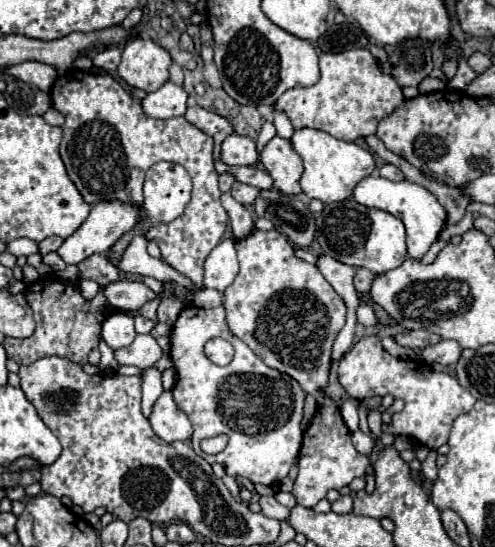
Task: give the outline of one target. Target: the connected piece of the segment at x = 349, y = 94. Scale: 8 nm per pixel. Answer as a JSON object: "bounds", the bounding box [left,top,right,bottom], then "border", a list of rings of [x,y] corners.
{"bounds":[276,49,404,141],"border":[[[350,49],[350,51],[342,51],[342,53],[322,53],[320,55],[320,81],[312,87],[294,87],[288,89],[278,101],[276,101],[276,109],[284,111],[294,129],[302,129],[302,127],[312,127],[312,129],[320,129],[326,131],[328,135],[336,137],[336,139],[344,139],[344,141],[358,141],[364,139],[368,135],[376,133],[376,125],[392,115],[392,111],[396,111],[398,107],[404,105],[404,95],[402,95],[402,87],[386,73],[380,71],[378,63],[374,61],[374,57],[370,55],[368,49]]]}

